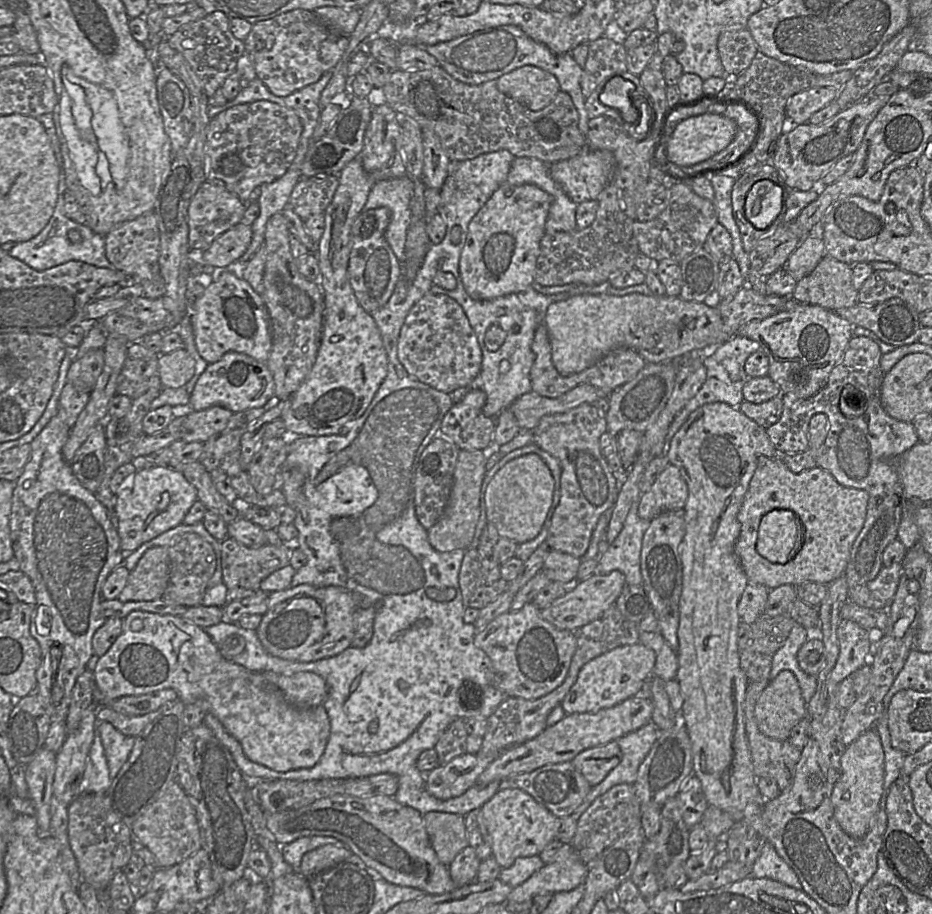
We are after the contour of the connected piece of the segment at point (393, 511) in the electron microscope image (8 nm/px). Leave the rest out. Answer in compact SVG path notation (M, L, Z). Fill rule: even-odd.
M437 247L434 250L431 249L428 253L425 265L422 264L415 279L413 281L408 281L406 278L401 276L396 284L395 290L391 295L389 301L380 309L374 311L370 315L374 318L383 341L384 348L388 357L388 374L378 389L376 395L374 396L369 407L365 413L358 419L346 423L338 434L328 435L328 436L302 436L296 438L292 443L288 445L288 455L281 467L281 471L278 474L278 489L280 489L287 501L287 505L296 511L296 517L293 522L295 527L299 531L297 541L292 544L293 547L299 547L307 557L306 564L298 569L293 576L290 588L301 585L310 584L315 587L326 587L326 586L340 586L349 589L358 594L358 609L366 609L370 606L376 606L376 615L374 619L374 632L371 641L363 648L356 648L354 646L348 647L346 650L340 654L328 658L323 658L320 660L312 662L299 662L294 660L283 659L280 657L273 656L269 654L263 647L261 641L258 638L256 630L248 630L241 628L237 623L224 623L220 622L218 624L209 626L205 628L206 633L210 636L212 641L218 646L232 634L241 635L246 640L246 647L244 651L233 657L231 661L235 664L241 665L252 672L264 672L273 671L283 675L292 675L297 672L309 671L314 672L321 677L323 677L328 685L328 697L323 703L324 708L327 711L330 720L330 736L325 749L324 754L320 760L310 768L295 769L287 772L277 772L269 769L261 764L255 763L247 758L242 749L240 742L229 734L222 723L210 712L204 718L204 724L210 728L215 736L229 749L234 761L236 762L238 768L240 769L243 776L246 778L247 782L254 781L259 782L261 780L298 780L298 781L310 781L310 780L321 780L330 778L363 778L373 775L378 775L382 773L394 774L398 777L398 790L394 795L394 799L406 806L414 808L419 811L422 815L428 812L446 812L453 813L461 816L467 815L474 809L480 809L487 801L489 801L495 793L499 790L500 781L494 781L486 786L473 785L465 793L458 797L450 798L447 800L441 800L430 795L425 788L425 774L418 770L416 766L417 759L419 755L428 749L434 749L437 741L439 740L442 733L446 728L456 719L466 719L466 718L480 718L487 719L504 701L507 696L500 691L495 686L495 671L492 662L488 655L482 650L474 645L474 637L477 633L474 624L465 623L463 616L466 607L463 604L461 589L459 586L459 571L462 564L465 551L463 549L455 549L450 552L438 552L435 550L428 539L428 531L419 522L415 504L414 504L414 474L419 461L419 458L432 441L434 437L440 434L440 426L445 414L453 406L454 402L450 394L444 393L442 391L436 390L433 387L426 385L417 379L413 378L404 368L402 363L398 358L398 340L400 336L401 328L405 322L405 319L412 309L412 307L428 292L430 292L431 286L435 288L440 288L446 290L442 287L433 284L433 278L431 277L437 272L437 269L442 269L442 265L437 262ZM436 567L438 570L438 575L435 576L431 568ZM429 587L435 587L440 590L451 587L456 591L454 599L451 601L438 602L430 599L426 590Z

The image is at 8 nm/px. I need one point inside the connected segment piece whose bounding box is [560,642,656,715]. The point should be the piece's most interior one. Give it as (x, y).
(605, 681)

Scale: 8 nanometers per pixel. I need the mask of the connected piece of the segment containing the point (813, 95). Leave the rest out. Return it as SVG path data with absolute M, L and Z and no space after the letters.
M813 87L794 94L787 100L785 107L788 126L790 121L798 125L808 122L812 114L825 107L831 101L836 100L837 94L838 91L833 87Z

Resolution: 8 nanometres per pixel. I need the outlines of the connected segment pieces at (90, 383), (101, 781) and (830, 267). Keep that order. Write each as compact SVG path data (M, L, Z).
M104 348L87 352L71 364L67 382L76 389L91 393L104 367Z
M96 720L94 741L90 748L85 771L78 787L78 795L107 792L113 780L110 777L104 747L99 731L97 730L97 724L99 722Z
M825 255L815 269L796 284L792 300L836 311L859 303L852 284L852 265Z

